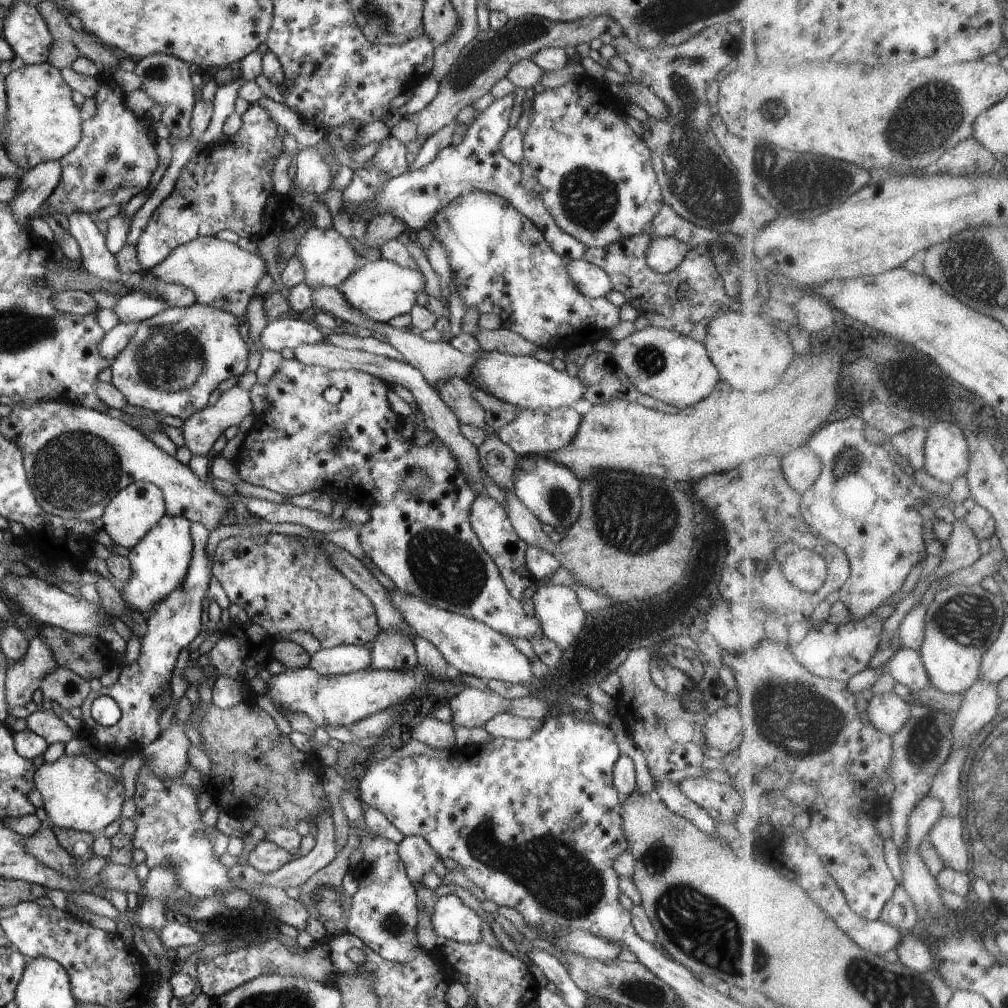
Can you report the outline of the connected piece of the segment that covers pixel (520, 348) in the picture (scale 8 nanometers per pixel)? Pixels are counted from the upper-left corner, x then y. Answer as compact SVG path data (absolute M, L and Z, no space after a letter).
M478 327L473 336L478 340L480 349L485 352L501 352L535 358L535 353L540 349L536 344L532 344L519 334L512 332L511 329L499 328L488 331Z

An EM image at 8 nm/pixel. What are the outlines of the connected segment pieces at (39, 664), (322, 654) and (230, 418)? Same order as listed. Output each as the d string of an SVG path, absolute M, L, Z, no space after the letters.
M37 636L29 638L26 654L6 670L5 693L9 710L25 707L32 694L40 688L40 680L54 672L56 666L59 664L48 650L48 645Z
M340 645L331 649L320 648L311 655L310 669L326 676L346 675L353 672L372 669L372 656L364 645Z
M234 385L223 392L214 405L194 412L181 426L186 448L193 456L208 454L212 445L230 426L240 426L242 420L252 415L253 406L248 390Z

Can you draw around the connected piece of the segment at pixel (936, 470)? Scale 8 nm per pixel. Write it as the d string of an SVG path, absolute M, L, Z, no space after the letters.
M938 422L929 430L926 443L928 475L952 483L959 476L970 474L972 450L961 424Z

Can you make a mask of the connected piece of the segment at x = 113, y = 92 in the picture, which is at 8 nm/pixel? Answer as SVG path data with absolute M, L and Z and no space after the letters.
M101 79L103 83L93 98L98 112L94 118L82 122L82 138L78 146L60 160L61 182L45 201L46 206L42 204L38 210L36 216L40 218L50 212L64 216L82 212L92 216L114 204L124 206L133 196L148 189L150 178L158 168L156 136L151 130L153 122L146 115L138 116L126 104L126 93L114 80Z

